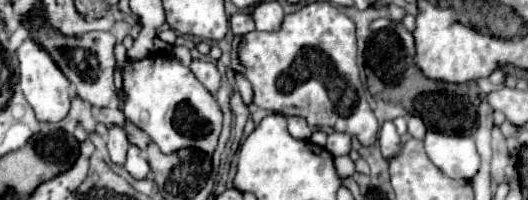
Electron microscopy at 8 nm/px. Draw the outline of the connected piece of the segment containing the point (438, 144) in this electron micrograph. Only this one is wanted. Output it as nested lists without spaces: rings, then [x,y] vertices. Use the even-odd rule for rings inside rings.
[[[428,131],[424,139],[430,161],[448,177],[470,181],[480,169],[480,155],[468,135],[444,135]]]

